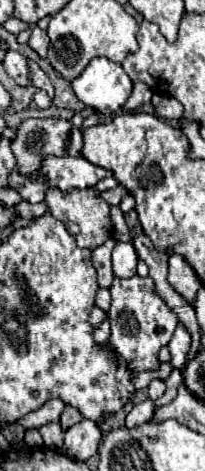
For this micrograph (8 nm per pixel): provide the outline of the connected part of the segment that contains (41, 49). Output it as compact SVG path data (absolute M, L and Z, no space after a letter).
M34 27L28 45L30 45L40 57L46 57L46 51L48 51L48 35L46 35L46 31L40 29L40 27Z

